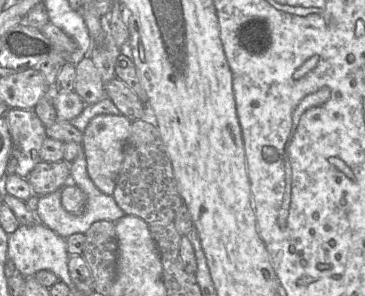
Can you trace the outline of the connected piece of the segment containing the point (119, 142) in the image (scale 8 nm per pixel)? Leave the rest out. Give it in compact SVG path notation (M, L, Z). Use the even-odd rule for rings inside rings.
M101 114L94 117L83 132L82 147L87 161L88 175L95 186L106 195L113 195L131 123L132 121L122 114Z

